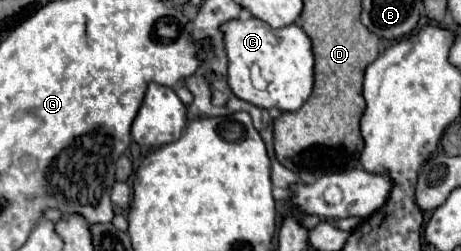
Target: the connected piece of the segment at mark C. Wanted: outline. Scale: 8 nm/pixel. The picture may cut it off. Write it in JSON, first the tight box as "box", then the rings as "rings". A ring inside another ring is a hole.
{"box":[223,17,315,113],"rings":[[[251,17],[247,21],[233,19],[231,23],[225,23],[223,33],[229,55],[229,87],[239,99],[263,109],[279,107],[283,113],[297,111],[309,99],[315,65],[313,43],[299,25],[293,23],[287,29],[275,31],[265,21]],[[253,63],[257,63],[261,70]]]}

